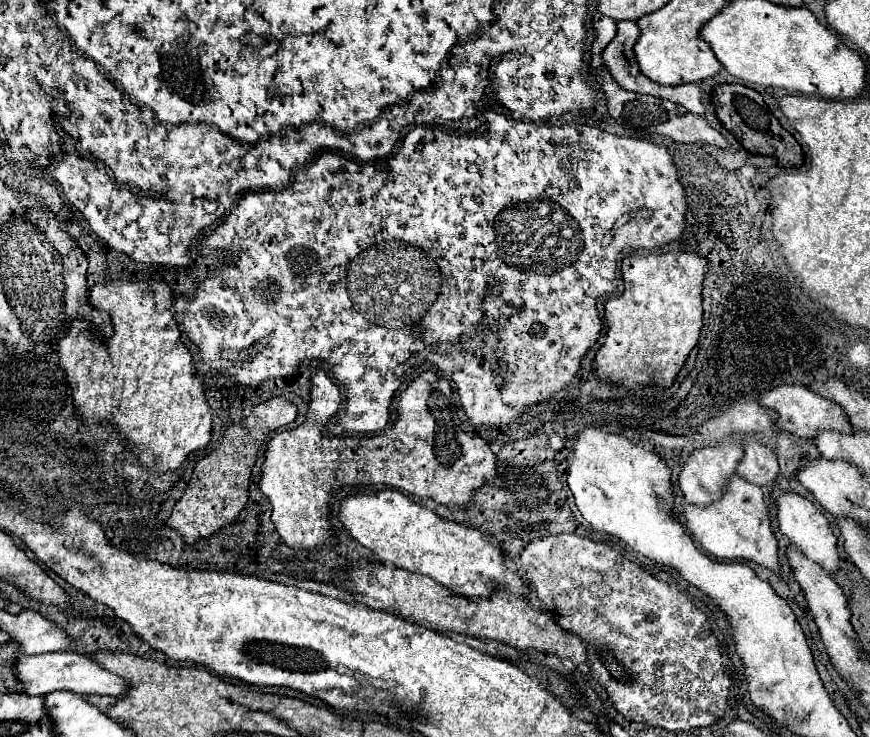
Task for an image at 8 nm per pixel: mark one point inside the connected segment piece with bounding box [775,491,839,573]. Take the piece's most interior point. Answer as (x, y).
(799, 519)

